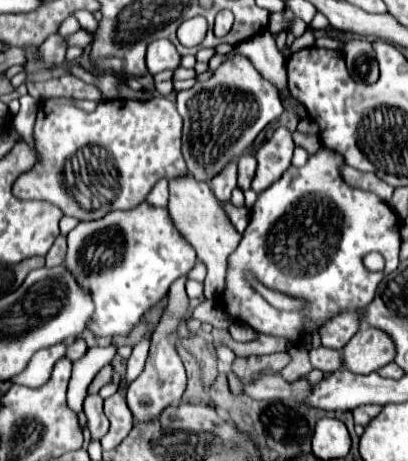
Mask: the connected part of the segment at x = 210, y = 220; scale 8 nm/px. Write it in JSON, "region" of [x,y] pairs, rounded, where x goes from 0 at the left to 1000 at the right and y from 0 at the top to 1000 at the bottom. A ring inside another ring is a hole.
{"region":[[[468,380],[453,384],[424,384],[414,388],[414,440],[409,440],[414,466],[424,475],[429,497],[463,523],[463,531],[478,540],[483,562],[493,562],[507,575],[507,601],[502,601],[502,644],[527,653],[542,640],[542,627],[551,623],[551,592],[556,592],[556,562],[581,540],[591,510],[571,497],[561,471],[551,466],[537,436],[522,427],[522,414],[507,397],[478,393]]]}

